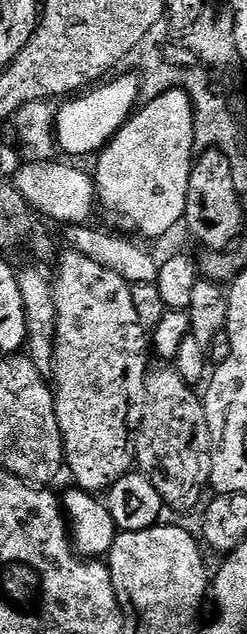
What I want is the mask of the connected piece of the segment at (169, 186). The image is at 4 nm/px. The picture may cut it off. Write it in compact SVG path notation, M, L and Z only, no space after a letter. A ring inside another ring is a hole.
M171 89L149 100L99 152L94 182L102 207L117 215L126 230L141 231L148 239L160 239L184 217L186 189L197 154L196 108L184 89Z

